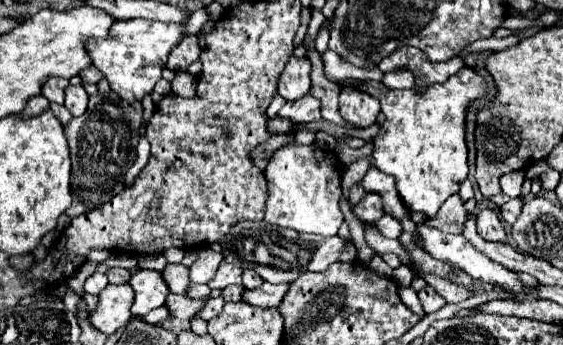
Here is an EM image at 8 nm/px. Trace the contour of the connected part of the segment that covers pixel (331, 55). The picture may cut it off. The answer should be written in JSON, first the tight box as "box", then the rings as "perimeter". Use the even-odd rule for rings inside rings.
{"box":[322,50,382,84],"perimeter":[[[326,50],[322,56],[322,62],[326,68],[326,76],[336,84],[346,82],[346,80],[382,80],[382,70],[378,70],[378,68],[366,70],[366,68],[352,66],[334,50]]]}

